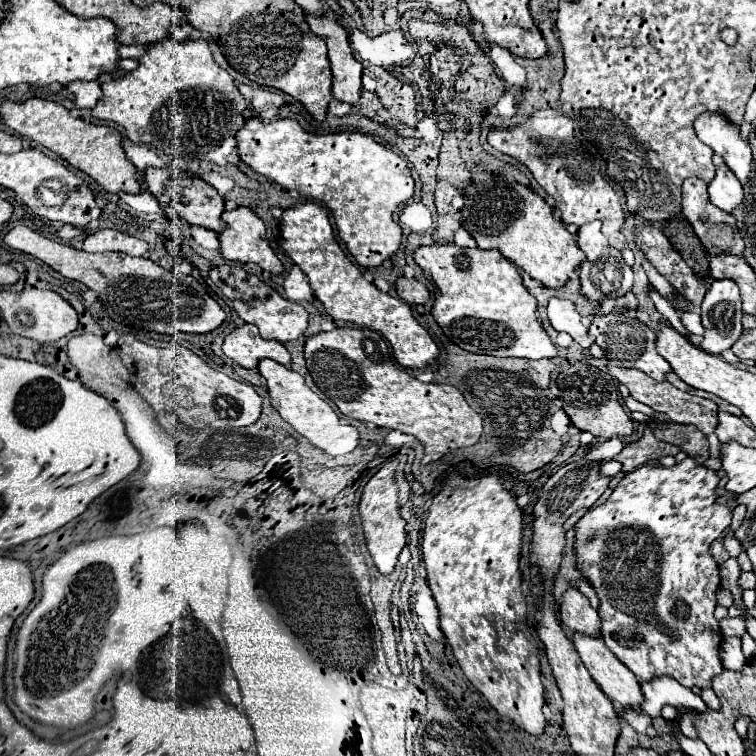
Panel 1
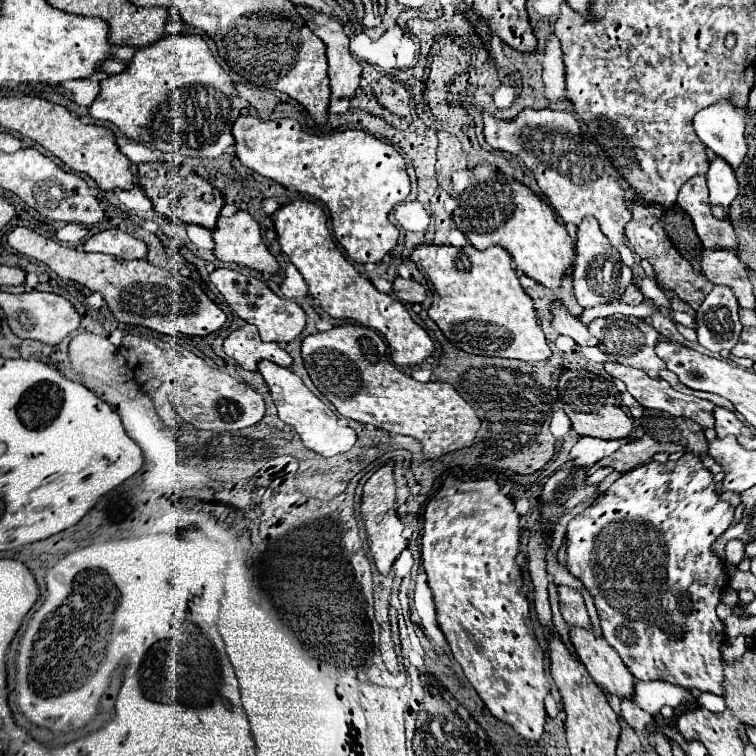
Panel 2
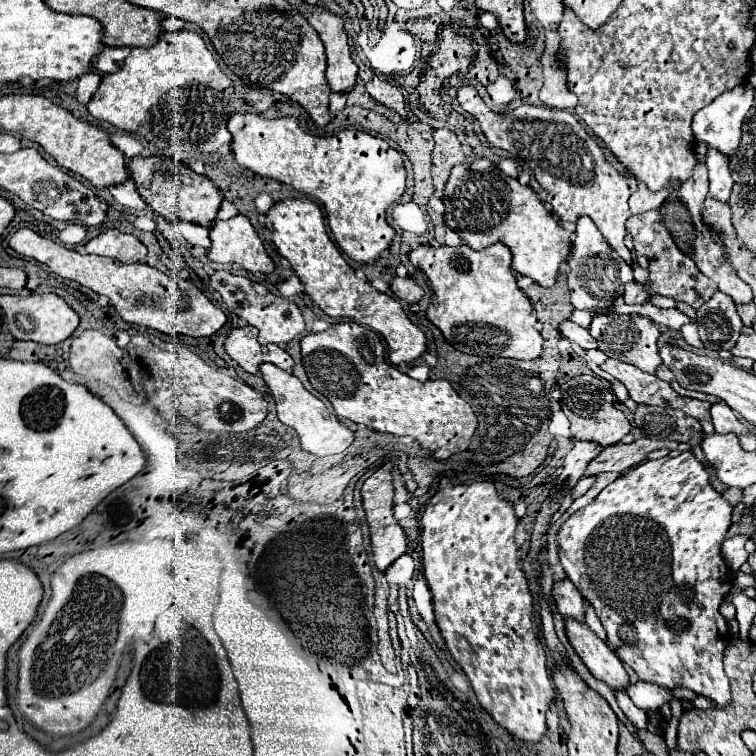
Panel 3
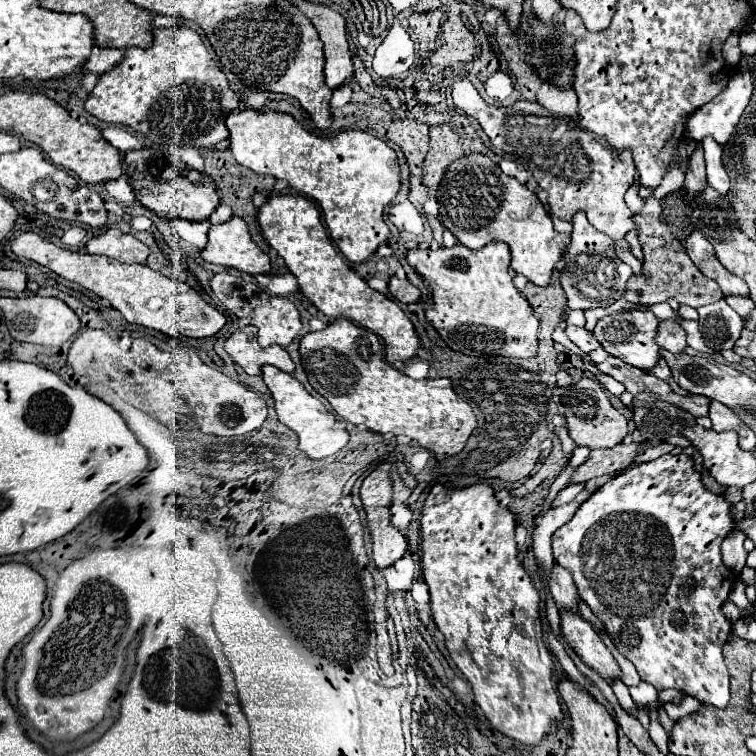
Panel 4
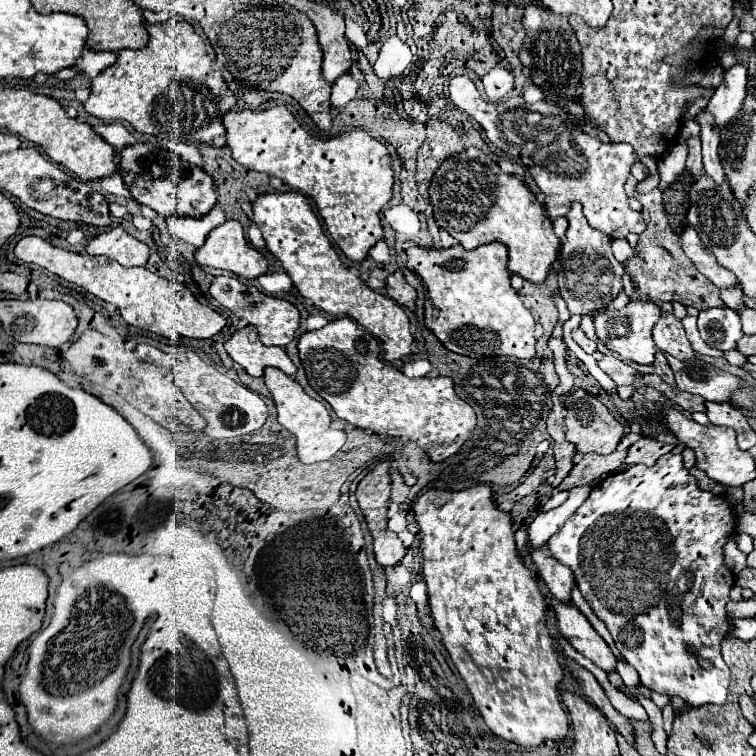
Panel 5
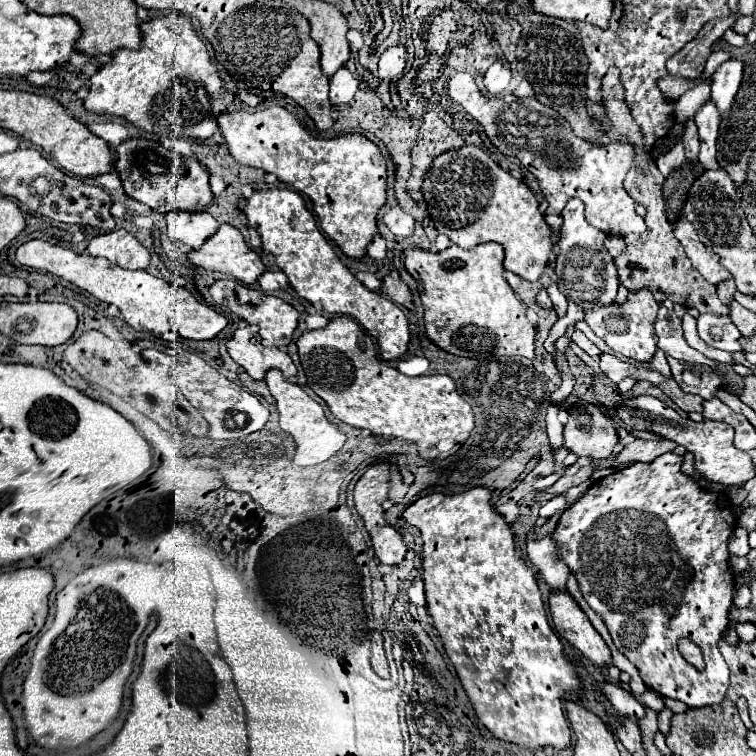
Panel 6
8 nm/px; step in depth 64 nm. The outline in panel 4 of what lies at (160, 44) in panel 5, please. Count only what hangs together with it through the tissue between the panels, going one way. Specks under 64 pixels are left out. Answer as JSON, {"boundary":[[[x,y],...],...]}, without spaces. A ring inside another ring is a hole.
{"boundary":[[[178,24],[176,28],[154,28],[154,42],[150,48],[130,48],[126,58],[114,66],[110,72],[102,74],[90,98],[86,100],[86,110],[102,122],[132,128],[136,134],[144,134],[154,144],[176,144],[194,148],[216,148],[218,142],[228,140],[226,118],[240,104],[238,96],[228,88],[226,74],[212,60],[208,48],[204,46],[196,30]]]}

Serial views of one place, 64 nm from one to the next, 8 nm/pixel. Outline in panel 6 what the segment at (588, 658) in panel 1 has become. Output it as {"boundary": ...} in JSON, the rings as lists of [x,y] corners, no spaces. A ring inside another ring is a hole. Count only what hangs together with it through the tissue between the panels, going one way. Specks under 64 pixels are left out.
{"boundary":[[[558,592],[550,596],[550,612],[556,630],[564,640],[578,648],[596,666],[606,668],[612,664],[610,648],[568,592]]]}

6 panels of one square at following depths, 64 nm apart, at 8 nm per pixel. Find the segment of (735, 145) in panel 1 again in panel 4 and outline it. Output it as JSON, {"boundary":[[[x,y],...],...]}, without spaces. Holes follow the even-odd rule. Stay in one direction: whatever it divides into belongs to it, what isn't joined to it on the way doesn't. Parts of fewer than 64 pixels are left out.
{"boundary":[[[736,68],[736,72],[732,72],[730,84],[724,88],[724,92],[720,92],[714,100],[704,104],[690,116],[686,136],[690,136],[696,142],[700,142],[706,136],[712,136],[720,146],[726,146],[732,140],[732,136],[736,134],[736,126],[738,126],[740,116],[744,114],[746,106],[750,104],[750,96],[752,96],[752,76],[750,76],[748,68]]]}

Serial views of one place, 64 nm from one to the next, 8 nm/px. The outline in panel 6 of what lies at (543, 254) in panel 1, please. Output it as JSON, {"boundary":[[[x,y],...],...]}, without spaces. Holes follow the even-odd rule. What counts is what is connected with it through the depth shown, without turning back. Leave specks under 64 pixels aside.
{"boundary":[[[462,146],[458,150],[448,150],[442,156],[438,156],[432,164],[432,170],[424,178],[422,192],[428,206],[428,214],[434,220],[434,226],[438,228],[438,232],[446,234],[454,244],[458,244],[464,250],[470,250],[484,242],[498,242],[504,246],[504,252],[506,252],[506,258],[504,258],[506,270],[530,282],[536,282],[542,276],[554,248],[552,228],[548,226],[544,214],[538,210],[538,200],[534,192],[522,180],[502,170],[482,148]]]}

